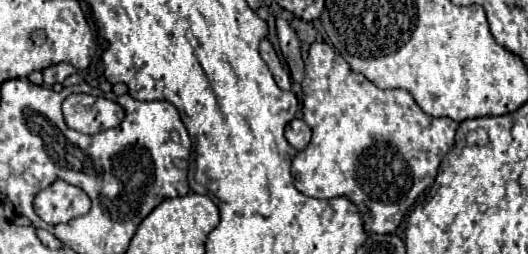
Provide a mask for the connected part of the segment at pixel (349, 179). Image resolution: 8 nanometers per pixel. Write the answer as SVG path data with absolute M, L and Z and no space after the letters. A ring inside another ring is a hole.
M314 42L306 58L306 78L302 80L304 122L312 128L310 144L292 162L294 186L312 198L348 196L362 212L368 232L396 232L408 208L434 182L440 160L454 144L458 124L450 118L434 118L420 110L406 90L382 90L362 74L354 74L346 60L328 44Z

